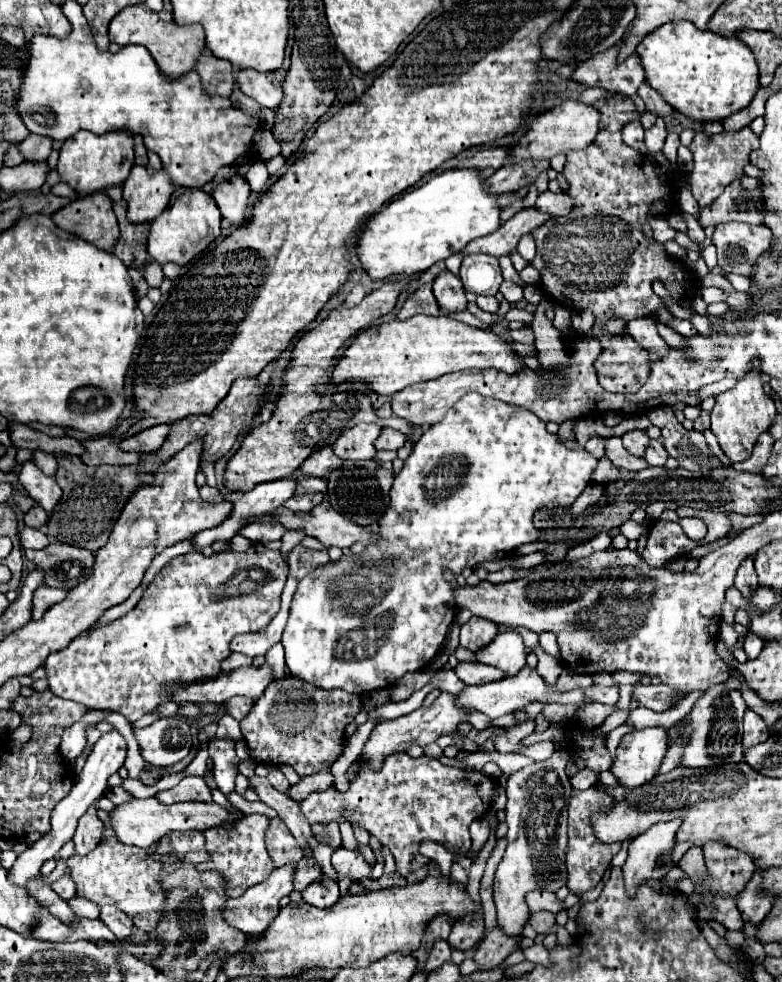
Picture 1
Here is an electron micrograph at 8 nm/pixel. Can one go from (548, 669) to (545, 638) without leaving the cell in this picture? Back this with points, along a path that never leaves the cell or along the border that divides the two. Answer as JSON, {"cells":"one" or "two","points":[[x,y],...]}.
{"cells":"two","points":[[539,644],[543,650],[550,654],[550,656],[556,658],[556,660],[558,660],[558,662],[560,663],[563,662]]}

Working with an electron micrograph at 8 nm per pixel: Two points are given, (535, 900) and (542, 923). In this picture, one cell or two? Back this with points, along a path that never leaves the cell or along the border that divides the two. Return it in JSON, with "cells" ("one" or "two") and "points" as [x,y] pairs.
{"cells":"two","points":[[531,913],[548,911],[556,915]]}

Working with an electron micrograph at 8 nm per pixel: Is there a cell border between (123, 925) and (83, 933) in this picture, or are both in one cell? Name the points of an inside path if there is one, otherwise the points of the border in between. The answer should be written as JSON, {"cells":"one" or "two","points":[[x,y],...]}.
{"cells":"two","points":[[99,919],[108,928],[110,928],[110,930],[114,933],[114,936],[116,936],[117,939]]}

